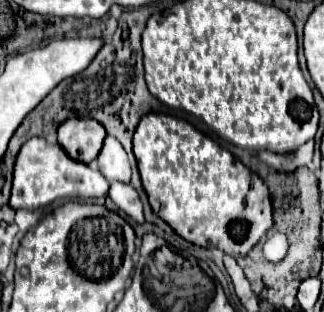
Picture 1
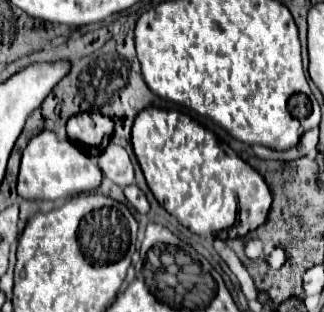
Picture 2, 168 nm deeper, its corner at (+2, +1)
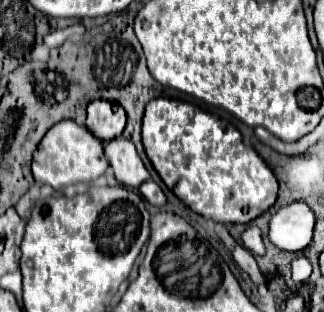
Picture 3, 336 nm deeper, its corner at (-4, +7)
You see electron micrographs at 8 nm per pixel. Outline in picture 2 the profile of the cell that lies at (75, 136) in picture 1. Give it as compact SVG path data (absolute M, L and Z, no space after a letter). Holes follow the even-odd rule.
M79 112L69 118L67 136L69 142L81 150L95 150L95 154L101 154L113 136L113 122L111 118L97 112Z

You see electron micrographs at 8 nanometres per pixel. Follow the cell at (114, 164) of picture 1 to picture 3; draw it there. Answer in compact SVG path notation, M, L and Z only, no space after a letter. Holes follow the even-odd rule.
M113 138L105 144L105 156L115 170L115 178L129 188L139 188L151 176L129 138Z

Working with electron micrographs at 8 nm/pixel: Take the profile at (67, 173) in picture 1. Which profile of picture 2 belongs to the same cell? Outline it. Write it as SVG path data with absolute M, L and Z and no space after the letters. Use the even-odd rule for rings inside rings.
M43 130L41 134L33 136L23 150L21 170L17 178L17 194L25 200L57 200L71 194L97 190L101 186L101 180L101 170L91 156L83 154L69 140L59 140L53 132Z

